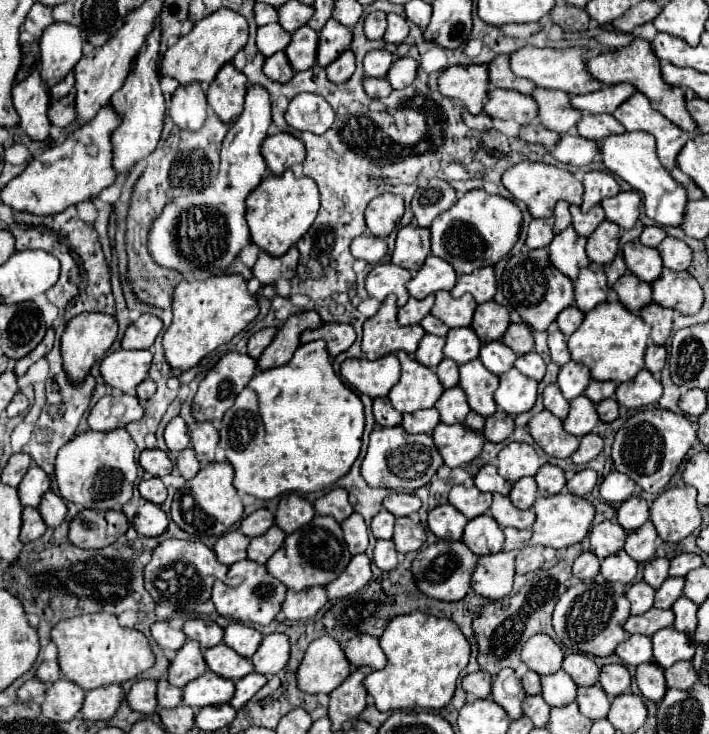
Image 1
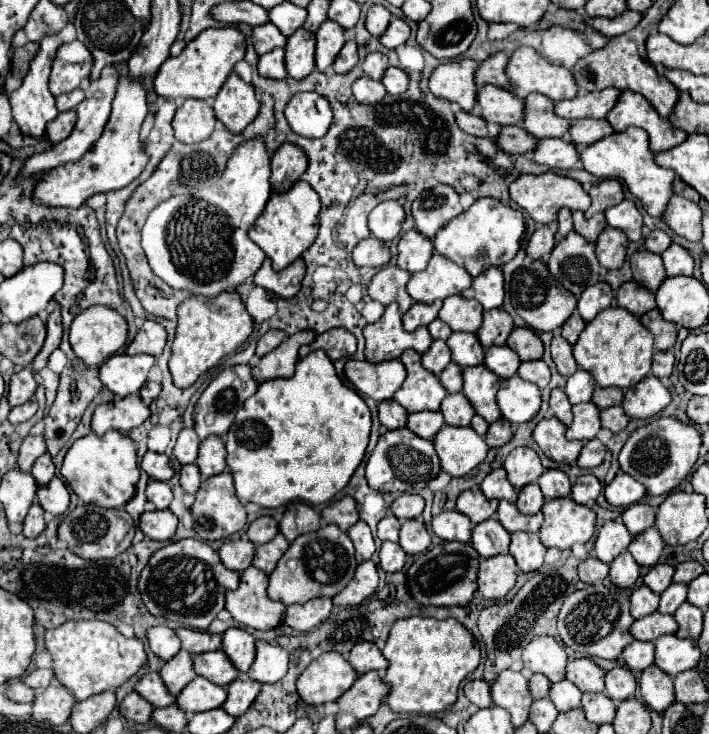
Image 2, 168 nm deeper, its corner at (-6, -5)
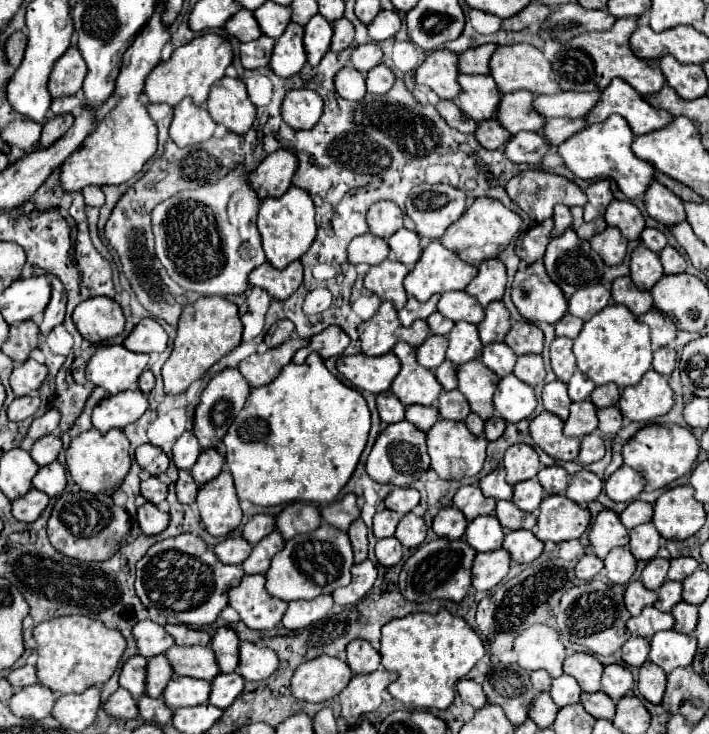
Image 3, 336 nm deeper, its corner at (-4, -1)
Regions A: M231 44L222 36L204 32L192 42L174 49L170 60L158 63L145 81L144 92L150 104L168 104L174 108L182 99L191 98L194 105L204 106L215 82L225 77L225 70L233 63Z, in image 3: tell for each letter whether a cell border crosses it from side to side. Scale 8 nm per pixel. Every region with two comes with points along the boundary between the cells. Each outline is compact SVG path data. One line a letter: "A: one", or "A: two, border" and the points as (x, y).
A: one

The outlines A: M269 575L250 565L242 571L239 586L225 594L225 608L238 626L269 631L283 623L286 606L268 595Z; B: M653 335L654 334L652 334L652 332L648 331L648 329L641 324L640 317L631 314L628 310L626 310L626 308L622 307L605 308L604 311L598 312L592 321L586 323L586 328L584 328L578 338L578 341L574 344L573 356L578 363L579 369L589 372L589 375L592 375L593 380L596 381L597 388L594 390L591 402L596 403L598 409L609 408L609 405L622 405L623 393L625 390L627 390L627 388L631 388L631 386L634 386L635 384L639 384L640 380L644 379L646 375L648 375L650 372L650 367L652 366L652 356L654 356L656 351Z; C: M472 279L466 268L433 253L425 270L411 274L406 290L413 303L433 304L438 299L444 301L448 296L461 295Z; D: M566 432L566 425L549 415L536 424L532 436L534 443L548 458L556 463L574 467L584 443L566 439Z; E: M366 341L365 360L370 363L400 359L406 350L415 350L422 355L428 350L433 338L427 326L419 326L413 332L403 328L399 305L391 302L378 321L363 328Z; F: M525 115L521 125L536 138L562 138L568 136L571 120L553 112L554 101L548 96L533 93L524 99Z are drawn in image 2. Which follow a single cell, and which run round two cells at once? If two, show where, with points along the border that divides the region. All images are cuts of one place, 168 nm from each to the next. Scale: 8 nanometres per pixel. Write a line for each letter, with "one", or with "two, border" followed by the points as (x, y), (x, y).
A: one
B: two, border (597, 387), (616, 386), (624, 391)
C: one
D: one
E: one
F: one

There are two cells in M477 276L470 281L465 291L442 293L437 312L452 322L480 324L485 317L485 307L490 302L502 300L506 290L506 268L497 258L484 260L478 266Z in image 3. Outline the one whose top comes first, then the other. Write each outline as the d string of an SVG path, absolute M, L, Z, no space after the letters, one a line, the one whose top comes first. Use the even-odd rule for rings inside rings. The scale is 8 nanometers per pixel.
M498 257L489 258L480 263L477 268L477 276L465 289L467 294L474 296L483 307L495 300L502 300L507 285L507 271L504 263Z
M449 291L442 293L437 304L437 312L452 322L480 324L485 317L485 307L466 291Z

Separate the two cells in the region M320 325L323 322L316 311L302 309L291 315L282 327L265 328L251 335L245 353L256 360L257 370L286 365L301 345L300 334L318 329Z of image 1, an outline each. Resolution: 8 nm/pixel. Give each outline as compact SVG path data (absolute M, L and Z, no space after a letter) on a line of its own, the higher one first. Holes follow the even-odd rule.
M302 309L301 312L291 315L282 327L277 328L274 340L256 360L257 370L265 371L289 363L301 345L300 334L307 330L318 329L320 325L323 325L323 322L314 310Z
M269 327L257 331L251 335L247 341L247 350L245 353L254 358L254 360L258 360L264 349L266 349L266 347L272 343L272 340L274 340L275 333L277 333L277 328L275 327Z

